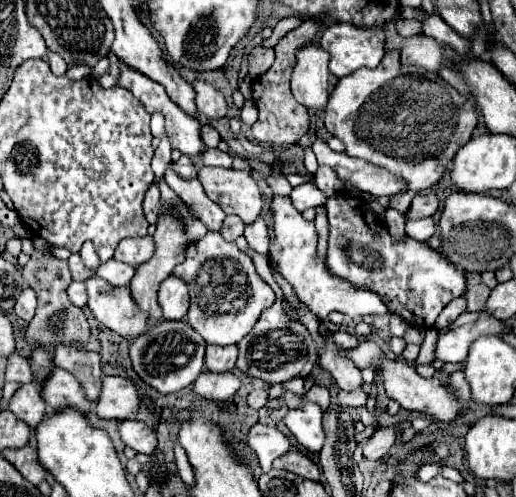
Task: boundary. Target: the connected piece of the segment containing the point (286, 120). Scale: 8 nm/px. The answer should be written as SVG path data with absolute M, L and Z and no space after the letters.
M304 19L304 23L290 33L286 33L280 43L274 47L276 51L276 61L274 65L260 75L256 81L252 81L252 99L258 107L258 121L250 127L252 139L258 143L268 143L268 145L280 145L280 143L298 143L310 129L310 115L308 111L296 111L298 101L294 99L290 91L290 77L296 65L296 51L302 49L302 45L308 45L308 41L316 35L323 19Z

